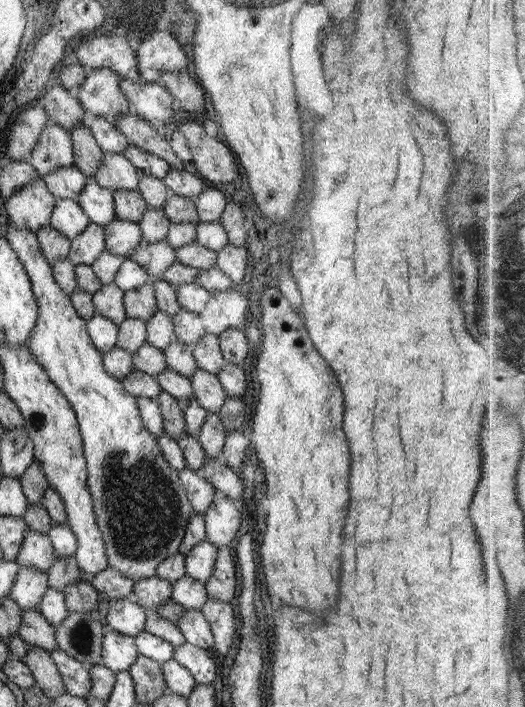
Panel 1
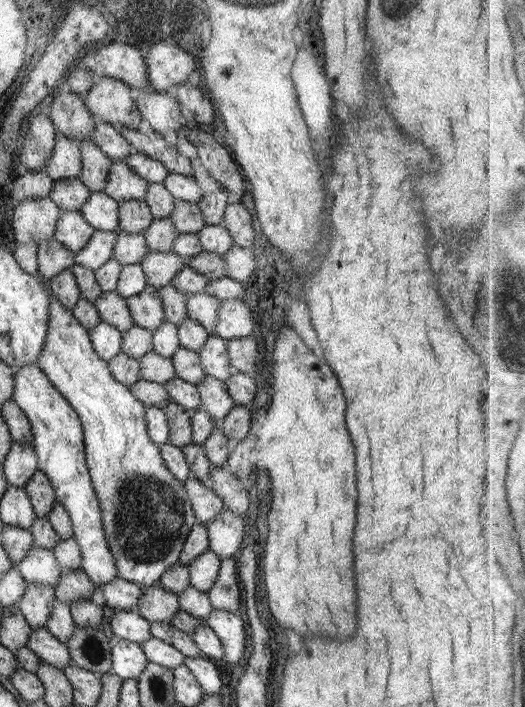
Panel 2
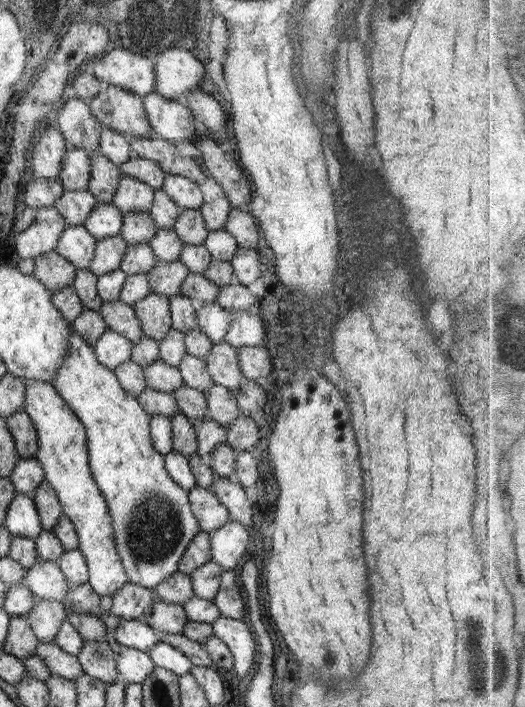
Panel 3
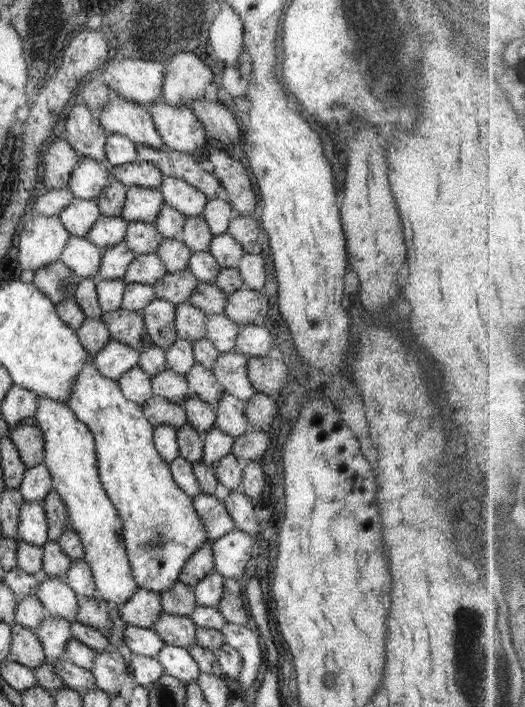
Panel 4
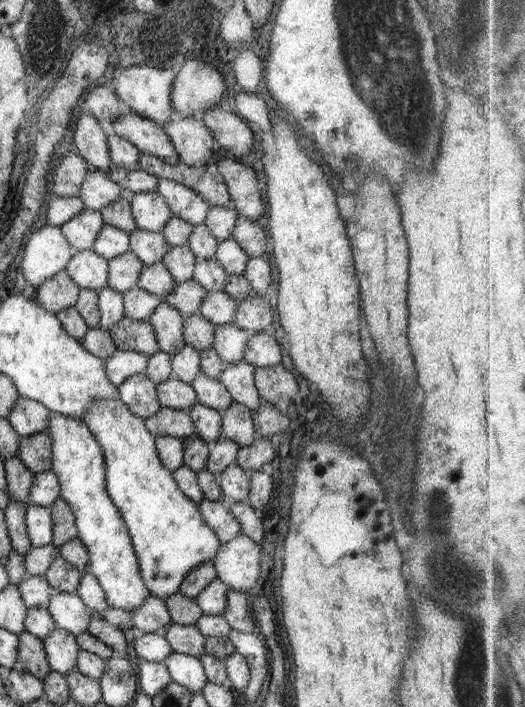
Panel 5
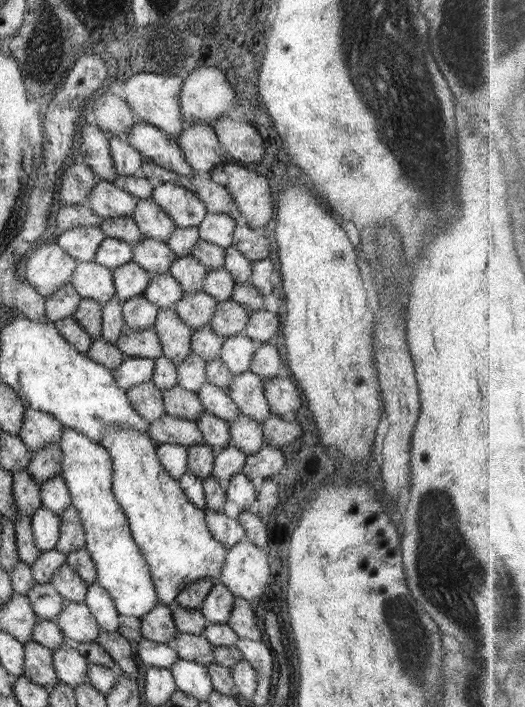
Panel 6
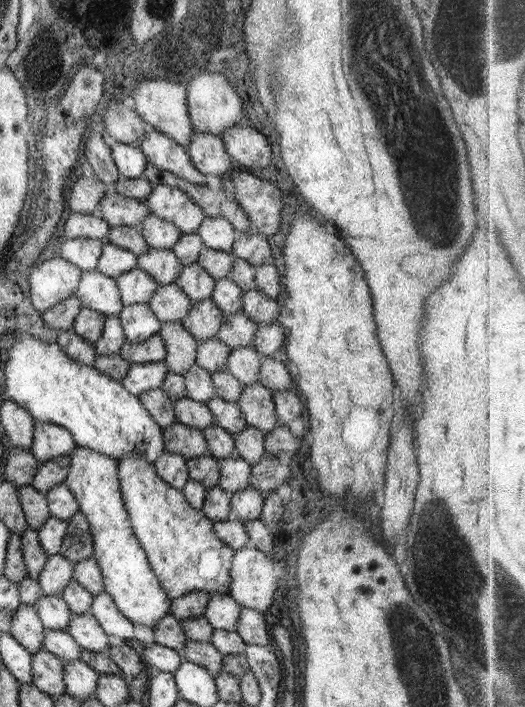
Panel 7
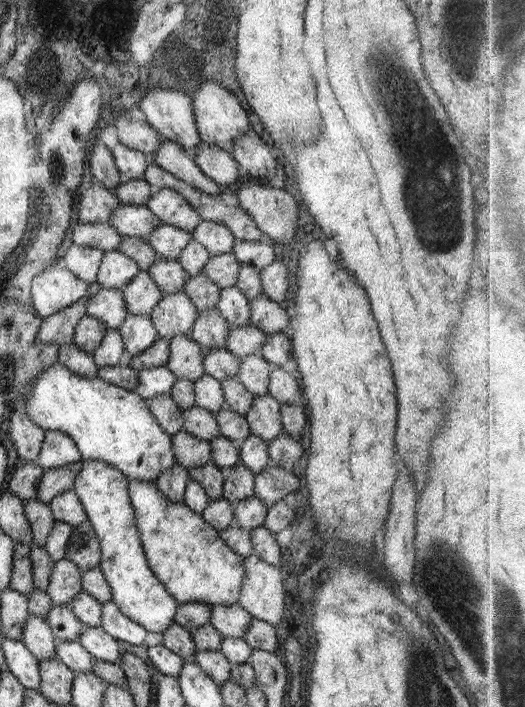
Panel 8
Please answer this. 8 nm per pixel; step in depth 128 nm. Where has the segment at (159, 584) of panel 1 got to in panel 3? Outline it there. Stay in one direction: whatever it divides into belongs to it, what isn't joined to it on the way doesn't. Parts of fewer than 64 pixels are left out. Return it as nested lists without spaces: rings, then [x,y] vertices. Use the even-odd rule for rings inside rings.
[[[156,600],[152,603],[150,611],[146,611],[139,620],[155,631],[180,634],[184,631],[184,623],[188,621],[188,618],[182,605]]]

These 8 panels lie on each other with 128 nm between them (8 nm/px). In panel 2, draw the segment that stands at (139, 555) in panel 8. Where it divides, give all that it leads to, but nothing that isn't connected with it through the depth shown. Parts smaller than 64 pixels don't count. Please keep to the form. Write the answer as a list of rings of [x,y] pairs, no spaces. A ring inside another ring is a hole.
[[[32,363],[14,368],[13,401],[28,417],[32,430],[32,443],[37,457],[37,470],[44,472],[55,490],[56,501],[63,504],[73,526],[74,538],[82,556],[82,570],[96,589],[118,578],[106,532],[102,526],[99,500],[85,462],[83,428],[79,416],[70,403],[58,392],[44,371]]]

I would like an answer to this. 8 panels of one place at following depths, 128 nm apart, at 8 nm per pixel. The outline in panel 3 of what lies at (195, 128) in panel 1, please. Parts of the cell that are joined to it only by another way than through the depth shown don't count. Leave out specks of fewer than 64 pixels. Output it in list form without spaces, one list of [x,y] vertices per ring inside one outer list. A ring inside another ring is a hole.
[[[210,134],[195,135],[193,142],[202,152],[208,176],[224,188],[231,206],[246,208],[252,198],[252,191],[241,165],[232,161]]]

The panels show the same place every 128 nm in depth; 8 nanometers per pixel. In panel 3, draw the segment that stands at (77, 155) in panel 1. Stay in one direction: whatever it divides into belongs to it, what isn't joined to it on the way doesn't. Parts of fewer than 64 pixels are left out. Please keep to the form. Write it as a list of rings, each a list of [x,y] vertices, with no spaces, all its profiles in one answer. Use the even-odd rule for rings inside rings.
[[[99,150],[92,151],[89,158],[92,171],[88,190],[96,197],[98,203],[112,203],[121,177],[119,166],[110,162]]]

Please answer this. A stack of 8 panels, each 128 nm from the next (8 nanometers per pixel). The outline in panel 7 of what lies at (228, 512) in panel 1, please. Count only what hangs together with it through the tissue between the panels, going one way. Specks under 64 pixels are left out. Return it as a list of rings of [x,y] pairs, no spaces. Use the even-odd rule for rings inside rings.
[[[251,545],[235,551],[230,578],[232,581],[228,594],[241,607],[251,608],[262,614],[271,608],[278,578],[270,554]]]

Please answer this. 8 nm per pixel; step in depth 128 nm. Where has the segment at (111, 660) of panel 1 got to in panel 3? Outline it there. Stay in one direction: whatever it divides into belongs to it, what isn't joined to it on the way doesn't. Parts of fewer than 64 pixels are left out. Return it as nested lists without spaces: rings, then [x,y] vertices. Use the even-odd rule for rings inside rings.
[[[126,647],[117,655],[116,664],[120,679],[126,683],[140,683],[154,671],[154,661],[148,651]]]

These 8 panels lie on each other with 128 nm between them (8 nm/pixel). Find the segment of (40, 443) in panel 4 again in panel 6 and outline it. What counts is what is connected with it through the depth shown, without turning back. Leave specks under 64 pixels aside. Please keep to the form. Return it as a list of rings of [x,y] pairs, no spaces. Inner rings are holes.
[[[58,443],[48,444],[32,453],[32,457],[25,469],[36,483],[46,483],[61,473],[62,450]]]

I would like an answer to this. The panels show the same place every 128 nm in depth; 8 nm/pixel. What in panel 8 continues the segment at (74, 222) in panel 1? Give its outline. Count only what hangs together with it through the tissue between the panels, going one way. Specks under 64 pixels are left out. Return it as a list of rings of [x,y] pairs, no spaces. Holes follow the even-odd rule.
[[[101,287],[97,294],[88,298],[86,312],[102,321],[107,327],[116,330],[124,323],[129,313],[121,289],[104,287]]]

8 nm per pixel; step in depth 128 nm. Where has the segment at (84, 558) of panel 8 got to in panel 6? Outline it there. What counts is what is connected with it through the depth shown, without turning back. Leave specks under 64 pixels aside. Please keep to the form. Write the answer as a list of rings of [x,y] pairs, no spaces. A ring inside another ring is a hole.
[[[74,506],[66,508],[60,515],[60,536],[56,543],[58,552],[70,553],[86,546],[86,532]]]

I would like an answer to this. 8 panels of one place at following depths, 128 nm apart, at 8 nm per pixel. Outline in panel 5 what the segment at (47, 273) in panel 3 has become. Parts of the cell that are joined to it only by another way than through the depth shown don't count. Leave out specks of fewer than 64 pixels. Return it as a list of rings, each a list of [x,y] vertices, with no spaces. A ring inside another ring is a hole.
[[[66,271],[46,279],[36,288],[36,299],[47,311],[58,314],[58,311],[74,307],[78,300],[78,285],[70,278]]]

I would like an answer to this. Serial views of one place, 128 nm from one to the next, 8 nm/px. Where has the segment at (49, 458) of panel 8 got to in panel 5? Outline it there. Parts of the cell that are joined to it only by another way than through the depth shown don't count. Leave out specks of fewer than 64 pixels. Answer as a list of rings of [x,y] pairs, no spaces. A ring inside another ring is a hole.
[[[19,396],[7,419],[14,431],[21,437],[26,437],[36,432],[48,431],[50,413],[51,411],[38,401]]]

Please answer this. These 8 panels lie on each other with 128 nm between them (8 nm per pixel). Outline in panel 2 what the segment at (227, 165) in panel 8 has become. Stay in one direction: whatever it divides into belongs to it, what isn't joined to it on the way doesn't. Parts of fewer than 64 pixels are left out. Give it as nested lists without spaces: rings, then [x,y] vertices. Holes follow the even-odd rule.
[[[151,88],[132,89],[134,102],[139,110],[143,121],[148,121],[158,134],[166,131],[176,132],[183,126],[191,126],[182,115],[182,106],[171,92],[159,93]]]

